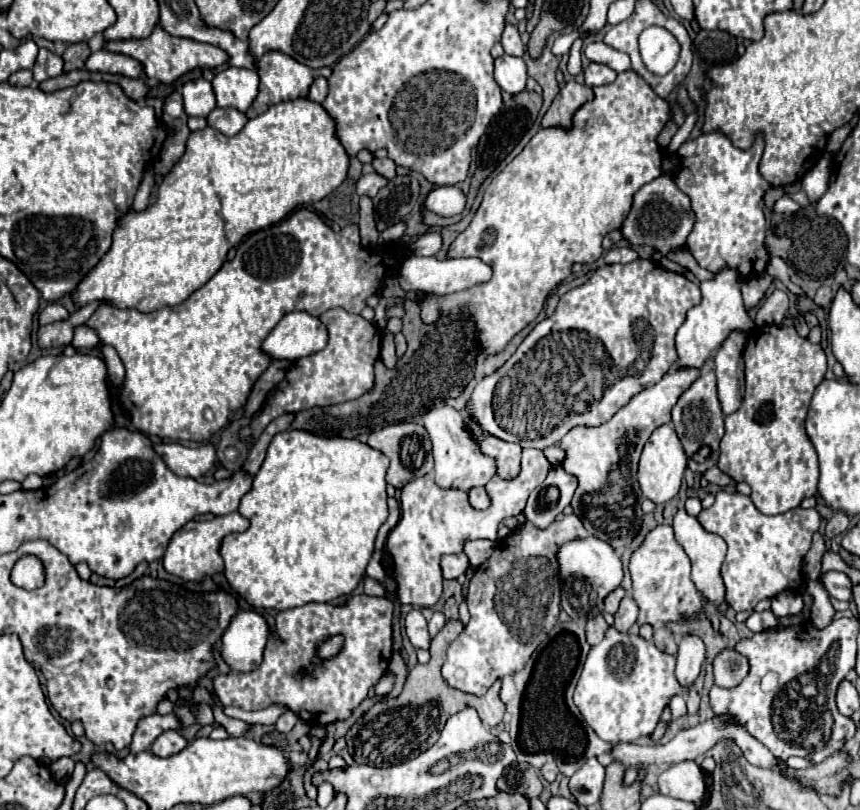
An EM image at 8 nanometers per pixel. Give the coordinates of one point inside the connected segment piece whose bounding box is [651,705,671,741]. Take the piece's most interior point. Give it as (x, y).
(664, 721)

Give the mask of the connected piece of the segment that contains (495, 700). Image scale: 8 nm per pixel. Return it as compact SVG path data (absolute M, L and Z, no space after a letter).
M449 621L433 639L431 639L431 659L425 665L415 665L409 671L407 683L399 697L395 699L383 699L375 703L345 735L347 749L353 755L357 763L365 763L371 767L391 767L399 765L403 761L409 761L417 757L419 753L427 751L437 743L437 737L445 725L445 721L451 717L451 713L459 713L465 707L473 707L479 713L479 719L487 727L495 727L503 721L505 705L499 699L499 687L501 681L495 681L491 689L483 697L471 697L469 693L459 693L453 689L447 689L447 683L441 677L441 665L445 661L445 651L451 645L451 641L463 631L461 621Z

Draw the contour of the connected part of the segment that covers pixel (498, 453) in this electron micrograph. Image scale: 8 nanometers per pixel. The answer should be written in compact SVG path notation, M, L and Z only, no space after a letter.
M467 419L467 427L479 437L479 445L481 445L483 453L497 461L497 475L515 477L515 473L519 473L519 461L521 461L521 447L519 445L505 443L495 437L483 435L479 425L475 425L475 421L471 421L471 419Z

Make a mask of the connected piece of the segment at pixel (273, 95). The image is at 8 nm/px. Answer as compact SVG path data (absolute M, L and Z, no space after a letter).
M279 51L263 55L257 73L261 79L259 95L253 101L251 109L245 113L249 119L257 117L261 111L275 103L307 97L309 87L317 77L315 69L301 65Z

